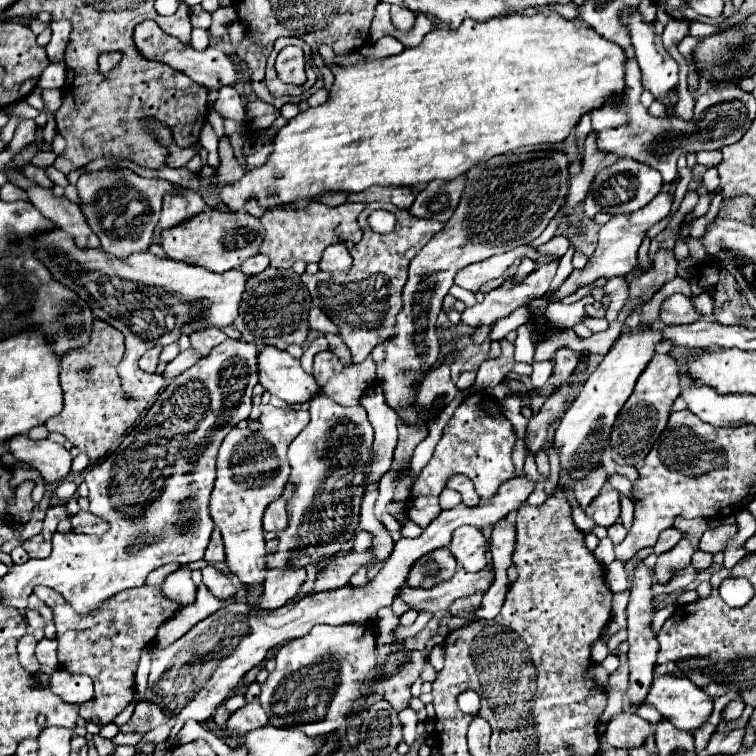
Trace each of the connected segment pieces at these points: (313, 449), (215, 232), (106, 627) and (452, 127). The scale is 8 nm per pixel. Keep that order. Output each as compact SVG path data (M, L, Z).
M319 394L315 396L315 400L311 400L309 414L311 422L289 446L291 476L287 484L295 486L295 494L287 502L289 526L285 528L285 532L283 530L269 532L265 536L267 540L279 542L277 546L279 562L269 564L269 568L305 568L309 564L319 564L329 556L335 556L341 550L339 546L349 538L353 538L359 526L359 508L365 492L365 466L371 460L371 444L373 444L373 426L367 420L367 412L341 408L329 396Z
M205 210L173 228L161 232L161 248L167 258L179 260L191 266L203 266L211 272L227 272L237 268L249 256L259 254L259 244L263 242L263 224L247 212L219 212Z
M35 586L33 592L53 610L61 668L71 674L87 674L93 680L93 702L81 706L81 716L97 716L99 724L113 722L133 700L139 652L155 640L157 628L179 610L179 604L169 600L161 586L143 586L111 596L97 612L77 614L59 592L45 586Z
M537 12L533 16L525 16L525 14L507 14L507 16L497 16L485 22L477 22L477 20L463 20L463 24L457 30L449 30L449 28L435 28L431 30L423 42L417 48L407 48L397 56L389 56L383 60L371 60L365 64L357 64L357 66L347 66L347 68L331 68L333 76L337 78L333 82L333 90L329 94L329 100L317 108L309 108L307 112L299 112L293 120L289 120L289 124L285 128L279 130L273 146L273 154L269 156L269 162L265 166L253 168L249 174L245 174L239 182L235 184L227 184L227 186L219 186L217 194L219 198L233 210L241 210L245 206L245 202L255 196L259 200L261 206L265 206L267 210L275 210L275 208L291 208L289 202L299 198L299 196L317 196L321 192L337 192L337 190L345 190L345 192L363 192L367 188L371 188L373 184L379 186L415 186L415 184L429 184L431 180L453 180L461 174L465 174L469 168L487 162L493 156L499 154L507 154L513 152L521 146L533 146L533 144L557 144L563 142L573 126L581 120L583 114L589 114L597 108L601 108L603 104L607 104L611 98L621 98L623 90L625 90L625 52L623 48L619 48L615 42L605 40L601 34L597 34L591 26L587 26L585 22L571 22L565 20L563 16L549 12Z

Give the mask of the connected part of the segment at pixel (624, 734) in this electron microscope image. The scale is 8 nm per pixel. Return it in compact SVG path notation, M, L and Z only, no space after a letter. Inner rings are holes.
M621 712L611 718L607 724L607 732L601 736L601 744L609 744L613 748L639 748L645 738L653 732L653 724L637 716L635 712Z

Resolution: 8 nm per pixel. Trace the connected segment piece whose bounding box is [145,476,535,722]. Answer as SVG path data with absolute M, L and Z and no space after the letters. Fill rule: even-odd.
M517 476L517 478L509 480L507 484L501 484L495 498L481 502L479 506L469 508L465 504L459 504L455 508L443 510L423 530L423 534L419 538L415 538L415 540L401 538L393 548L391 558L383 564L383 568L377 572L377 576L373 580L369 580L369 584L365 588L343 586L343 588L337 588L337 590L327 590L327 592L307 596L299 602L289 600L283 608L267 612L267 616L251 616L251 612L247 612L247 604L239 604L239 602L227 604L221 610L233 610L233 632L229 632L227 640L221 638L221 652L205 656L199 664L189 664L189 666L181 668L175 678L159 678L157 682L151 682L145 700L155 702L159 706L165 706L165 712L169 716L181 714L183 720L193 718L197 722L207 722L213 716L213 712L217 710L217 706L221 706L227 700L229 692L239 684L239 680L251 668L255 668L257 664L261 664L265 660L265 656L271 648L281 646L287 640L305 636L315 624L345 624L345 622L369 624L369 622L375 622L377 610L383 608L383 606L391 606L393 600L399 596L399 590L403 586L407 586L409 570L413 568L413 564L421 556L425 556L425 554L429 554L437 548L449 546L451 536L459 526L471 524L471 526L477 526L481 530L491 528L497 520L501 520L509 512L517 510L529 498L533 488L535 488L535 484L531 484L529 478ZM225 644L229 644L227 650L225 650Z

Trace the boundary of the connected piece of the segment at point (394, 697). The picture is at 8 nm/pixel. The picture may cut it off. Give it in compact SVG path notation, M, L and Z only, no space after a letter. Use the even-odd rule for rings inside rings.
M415 650L399 666L399 670L383 682L383 698L397 712L407 708L407 702L411 700L411 684L419 678L423 666L425 666L425 656L423 656L423 652Z

